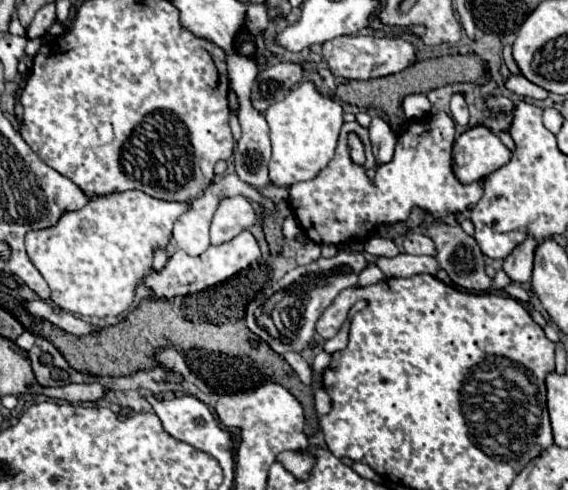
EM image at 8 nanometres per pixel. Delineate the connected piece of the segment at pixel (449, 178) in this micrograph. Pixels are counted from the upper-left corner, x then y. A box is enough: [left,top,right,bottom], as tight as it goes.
[289,113,483,245]

